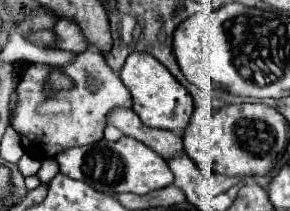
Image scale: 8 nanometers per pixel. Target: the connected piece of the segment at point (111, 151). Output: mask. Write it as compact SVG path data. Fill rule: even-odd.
M122 137L118 141L98 141L86 147L74 147L66 149L60 155L56 155L56 161L60 165L60 171L66 173L72 179L84 181L96 191L102 193L150 193L162 187L168 187L174 181L174 175L168 167L168 163L154 153L148 145L132 139Z

